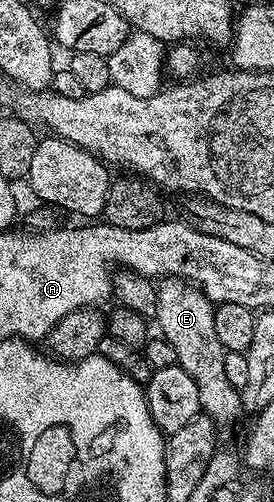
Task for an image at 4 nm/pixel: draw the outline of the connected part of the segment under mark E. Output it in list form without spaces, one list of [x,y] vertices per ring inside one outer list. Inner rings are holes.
[[[179,277],[164,278],[157,285],[156,324],[161,328],[158,329],[160,336],[171,343],[171,347],[175,347],[177,364],[183,367],[183,371],[187,371],[195,383],[202,410],[217,423],[233,421],[242,415],[241,394],[238,389],[231,387],[231,382],[223,372],[226,351],[215,332],[215,305],[208,295]]]

